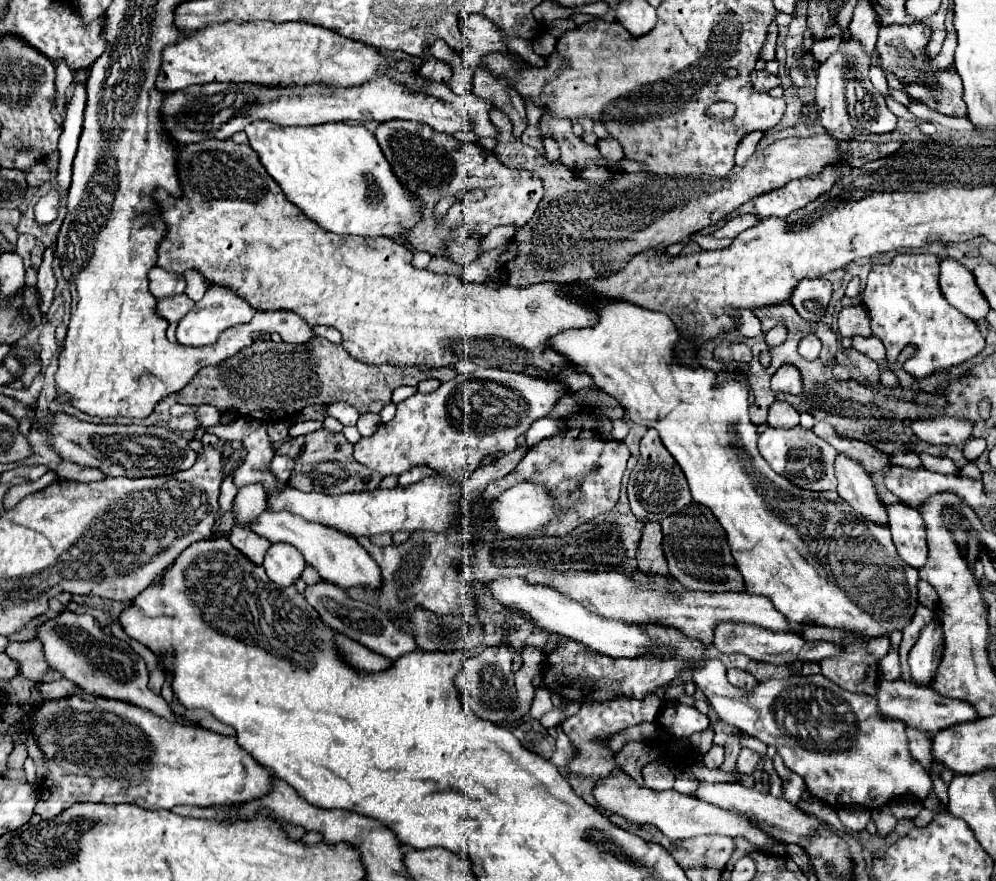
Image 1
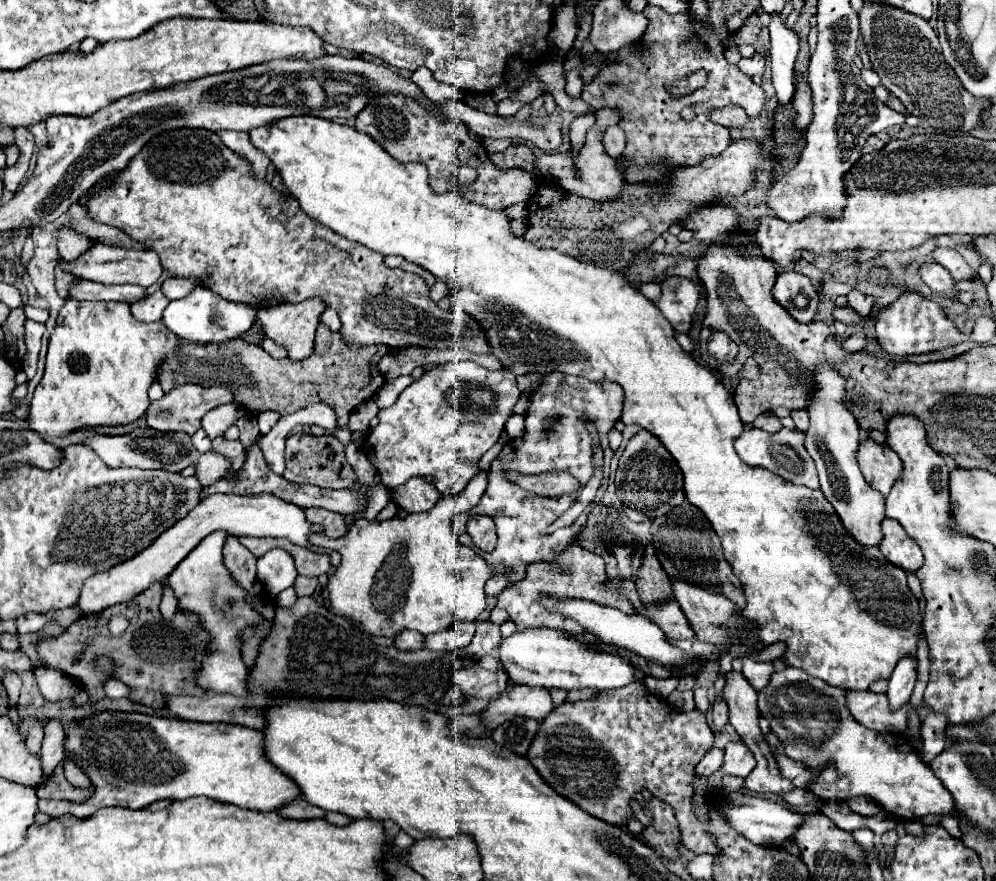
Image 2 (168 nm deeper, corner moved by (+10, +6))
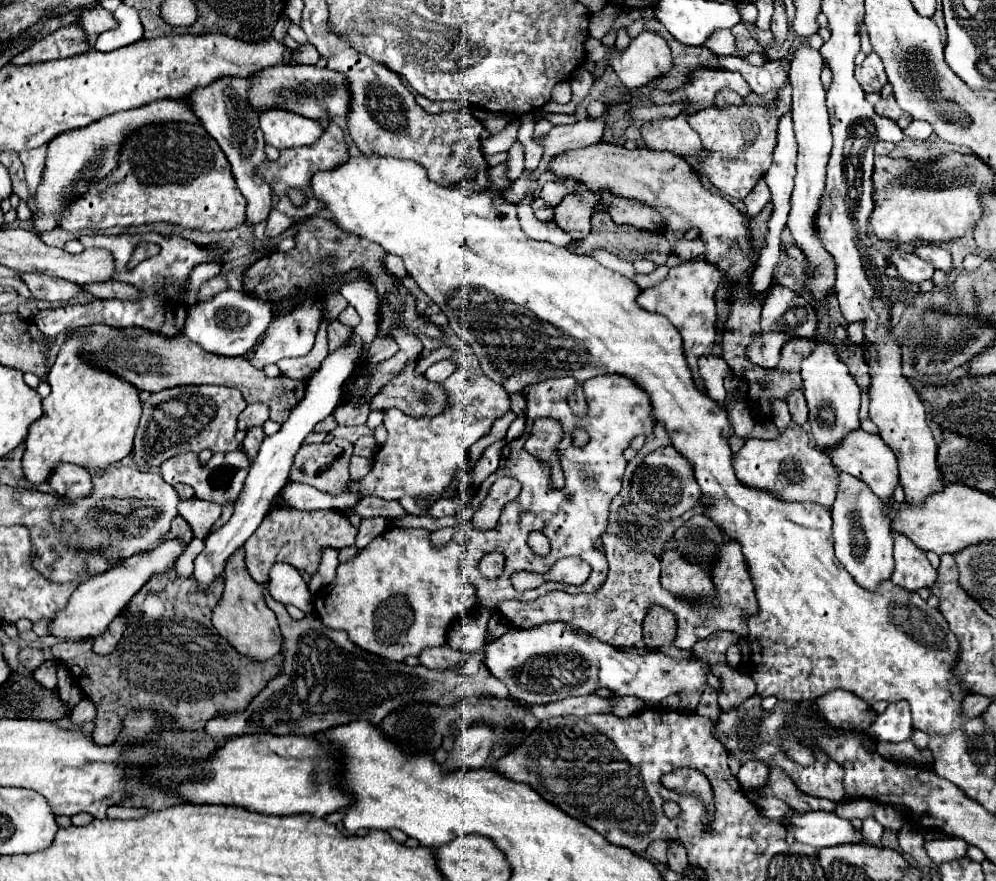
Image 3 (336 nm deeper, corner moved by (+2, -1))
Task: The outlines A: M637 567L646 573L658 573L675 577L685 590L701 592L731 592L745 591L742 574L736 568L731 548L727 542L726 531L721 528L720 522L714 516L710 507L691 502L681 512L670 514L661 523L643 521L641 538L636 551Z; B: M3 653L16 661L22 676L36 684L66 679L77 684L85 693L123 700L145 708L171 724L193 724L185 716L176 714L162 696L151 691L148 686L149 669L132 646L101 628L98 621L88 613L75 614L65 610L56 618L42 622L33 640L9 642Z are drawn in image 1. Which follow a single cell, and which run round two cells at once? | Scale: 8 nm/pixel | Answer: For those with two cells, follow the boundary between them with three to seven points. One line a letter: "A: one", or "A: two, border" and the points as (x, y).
A: two, border (661, 523), (662, 552), (669, 574)
B: two, border (34, 639), (40, 644), (45, 661), (63, 678)

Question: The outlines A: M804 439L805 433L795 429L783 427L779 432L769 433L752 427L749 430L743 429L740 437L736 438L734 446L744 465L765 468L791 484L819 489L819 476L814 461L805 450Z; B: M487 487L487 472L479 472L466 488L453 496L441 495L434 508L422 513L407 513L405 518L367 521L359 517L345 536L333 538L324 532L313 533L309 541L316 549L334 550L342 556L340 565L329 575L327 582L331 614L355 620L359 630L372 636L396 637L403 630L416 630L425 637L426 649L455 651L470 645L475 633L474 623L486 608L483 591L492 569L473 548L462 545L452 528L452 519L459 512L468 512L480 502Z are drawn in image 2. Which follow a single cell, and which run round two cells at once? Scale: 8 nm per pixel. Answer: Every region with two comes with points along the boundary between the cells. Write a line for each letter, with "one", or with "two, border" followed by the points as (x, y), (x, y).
A: one
B: two, border (473, 623), (456, 622), (445, 629), (424, 636)

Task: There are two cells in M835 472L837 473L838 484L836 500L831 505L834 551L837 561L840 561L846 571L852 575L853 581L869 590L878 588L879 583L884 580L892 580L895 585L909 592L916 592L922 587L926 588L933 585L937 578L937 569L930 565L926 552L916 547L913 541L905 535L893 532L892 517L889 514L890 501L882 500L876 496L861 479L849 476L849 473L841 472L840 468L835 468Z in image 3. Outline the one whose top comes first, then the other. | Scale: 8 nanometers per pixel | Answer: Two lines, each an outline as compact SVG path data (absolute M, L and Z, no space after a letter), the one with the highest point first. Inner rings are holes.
M835 468L838 484L836 500L831 505L832 533L837 561L852 575L853 581L864 589L874 590L879 583L890 580L895 567L893 559L894 537L890 501L876 496L864 481Z
M893 532L894 537L894 548L893 548L893 559L895 567L893 569L890 580L898 585L900 588L906 589L909 592L916 592L922 587L930 587L934 584L937 578L937 569L930 565L926 552L923 549L919 549L916 545L903 534Z

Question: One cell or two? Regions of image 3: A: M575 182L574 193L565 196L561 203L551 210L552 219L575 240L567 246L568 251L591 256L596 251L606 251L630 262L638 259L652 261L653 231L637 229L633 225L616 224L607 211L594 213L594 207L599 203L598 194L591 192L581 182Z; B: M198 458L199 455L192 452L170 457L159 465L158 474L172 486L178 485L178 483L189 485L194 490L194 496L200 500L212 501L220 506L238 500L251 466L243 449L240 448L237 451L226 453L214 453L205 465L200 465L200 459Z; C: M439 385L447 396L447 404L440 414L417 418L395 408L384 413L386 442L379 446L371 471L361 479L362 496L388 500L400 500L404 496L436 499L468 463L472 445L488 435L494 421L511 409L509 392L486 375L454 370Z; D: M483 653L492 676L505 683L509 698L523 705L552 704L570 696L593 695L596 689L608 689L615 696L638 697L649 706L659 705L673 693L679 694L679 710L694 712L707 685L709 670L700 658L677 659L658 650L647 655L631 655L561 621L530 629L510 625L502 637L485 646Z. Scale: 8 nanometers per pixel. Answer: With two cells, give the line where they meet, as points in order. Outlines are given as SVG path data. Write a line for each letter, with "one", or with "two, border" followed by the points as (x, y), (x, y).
A: two, border (594, 213), (590, 217), (588, 232), (581, 239), (575, 240)
B: one
C: one
D: one

